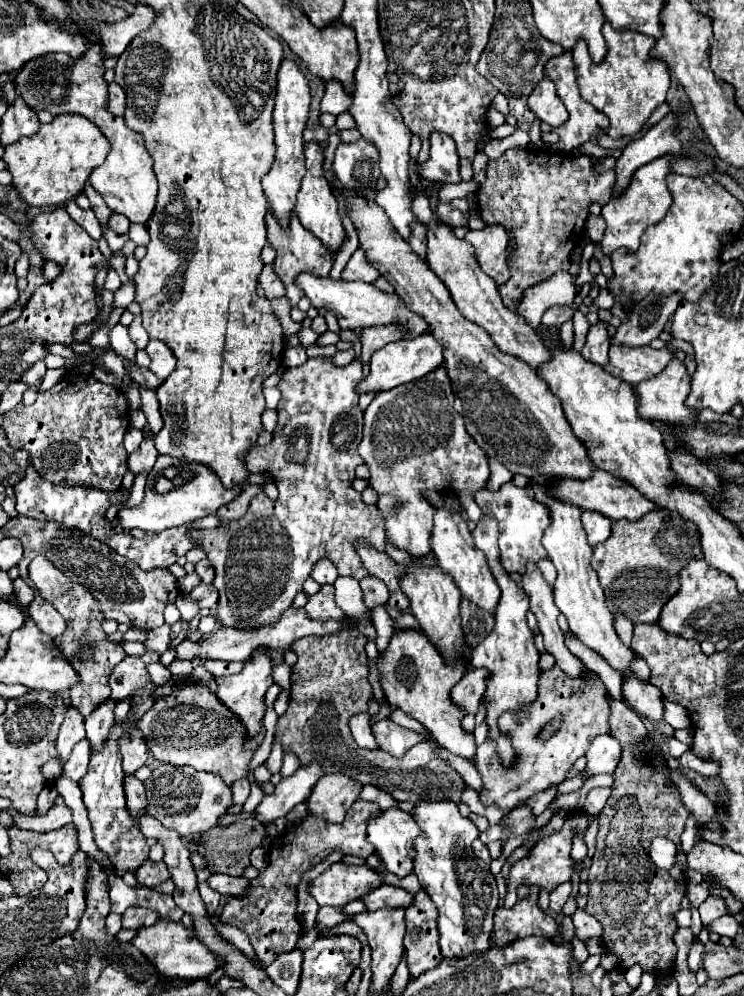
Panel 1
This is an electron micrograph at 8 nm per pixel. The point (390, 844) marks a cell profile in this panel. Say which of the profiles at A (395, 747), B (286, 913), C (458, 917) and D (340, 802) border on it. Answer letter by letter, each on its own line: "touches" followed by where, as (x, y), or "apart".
A: apart
B: touches (366, 831)
C: touches (415, 840)
D: apart

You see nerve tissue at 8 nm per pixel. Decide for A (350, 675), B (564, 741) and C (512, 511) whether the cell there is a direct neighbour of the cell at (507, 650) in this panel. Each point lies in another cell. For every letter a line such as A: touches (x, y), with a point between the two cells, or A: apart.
A: apart
B: touches (507, 732)
C: touches (497, 541)

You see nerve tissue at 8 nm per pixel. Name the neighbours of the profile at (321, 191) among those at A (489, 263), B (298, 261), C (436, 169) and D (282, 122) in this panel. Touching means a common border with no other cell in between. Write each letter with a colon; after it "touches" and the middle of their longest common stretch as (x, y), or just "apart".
A: apart
B: touches (313, 235)
C: apart
D: touches (301, 179)

